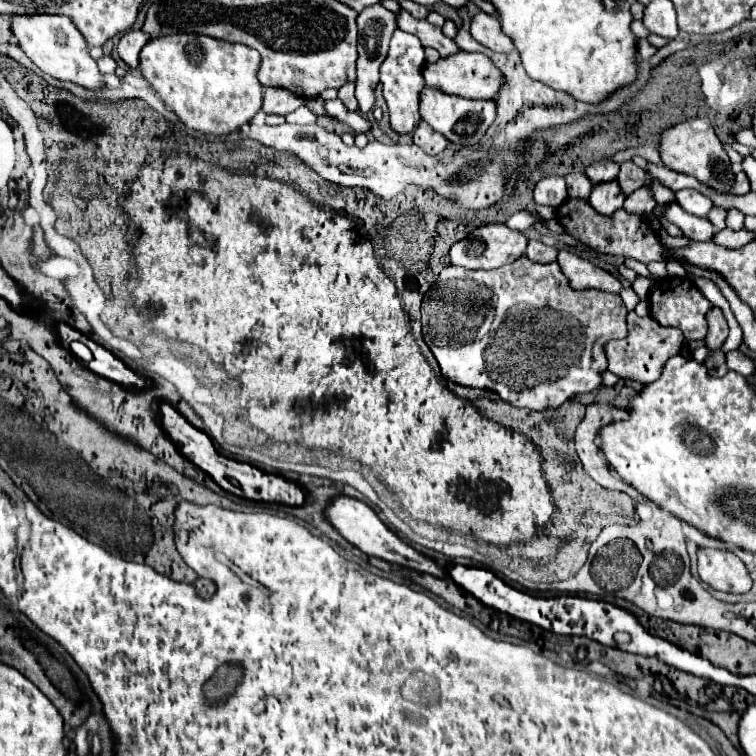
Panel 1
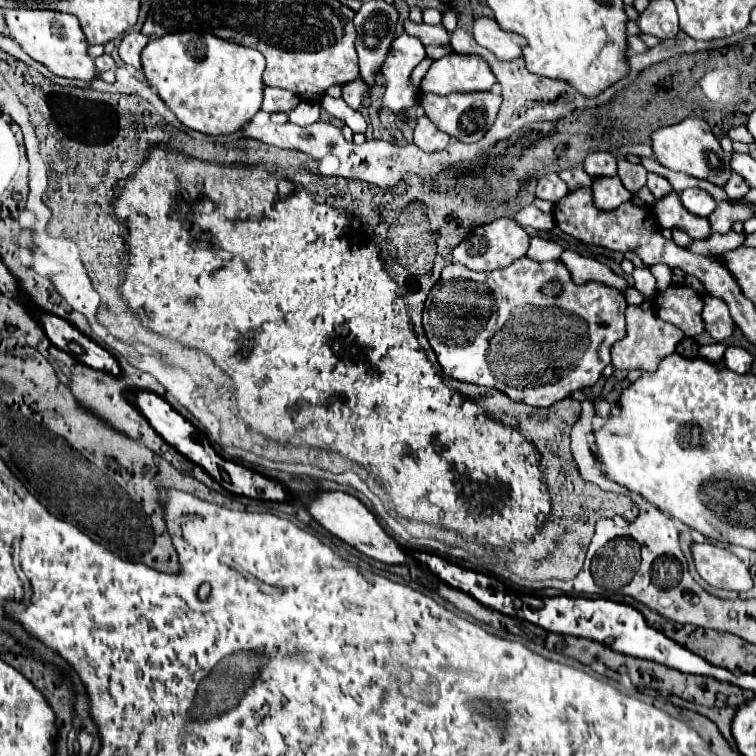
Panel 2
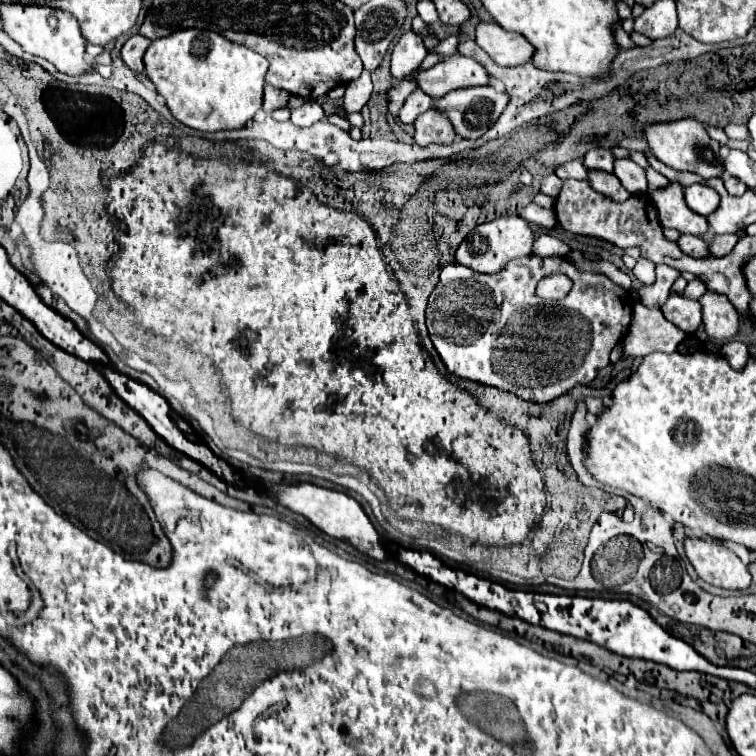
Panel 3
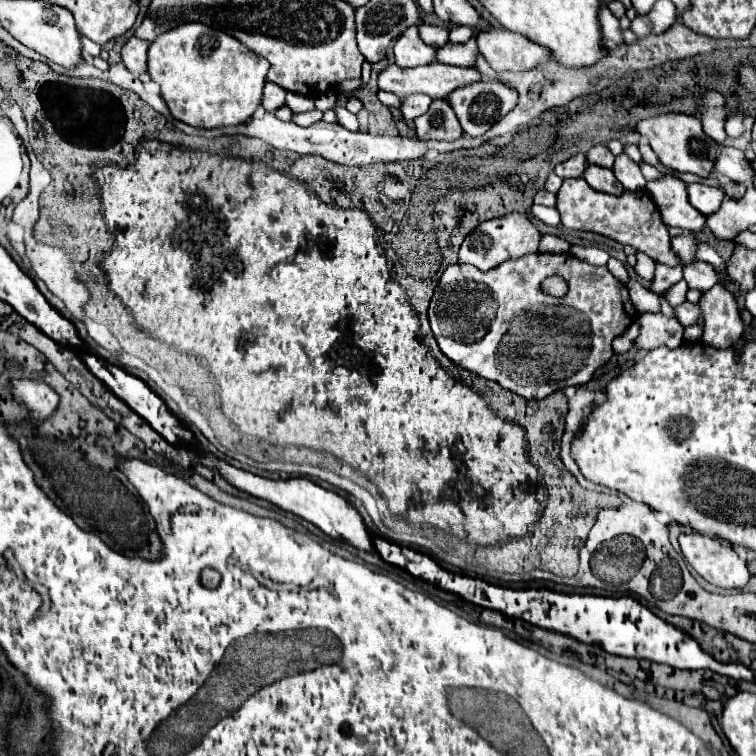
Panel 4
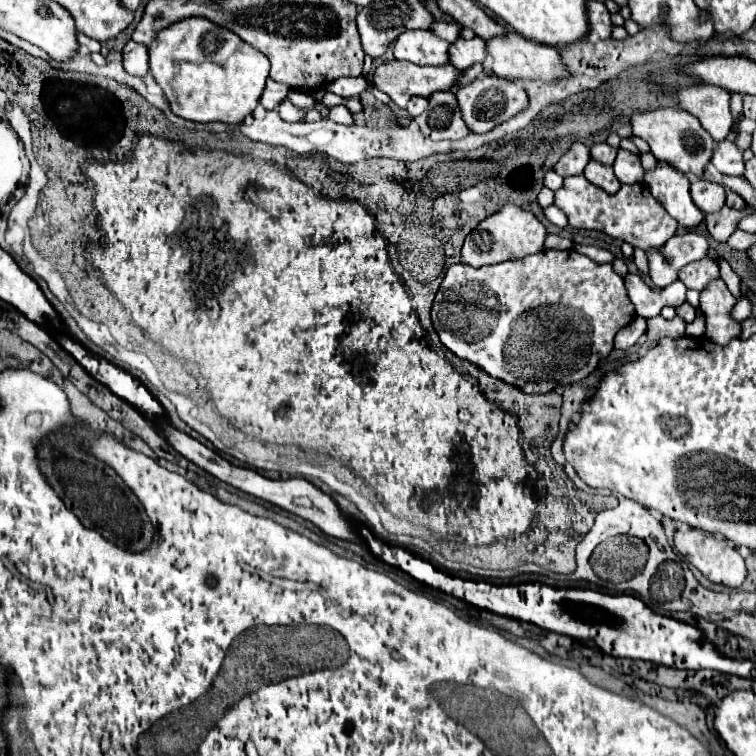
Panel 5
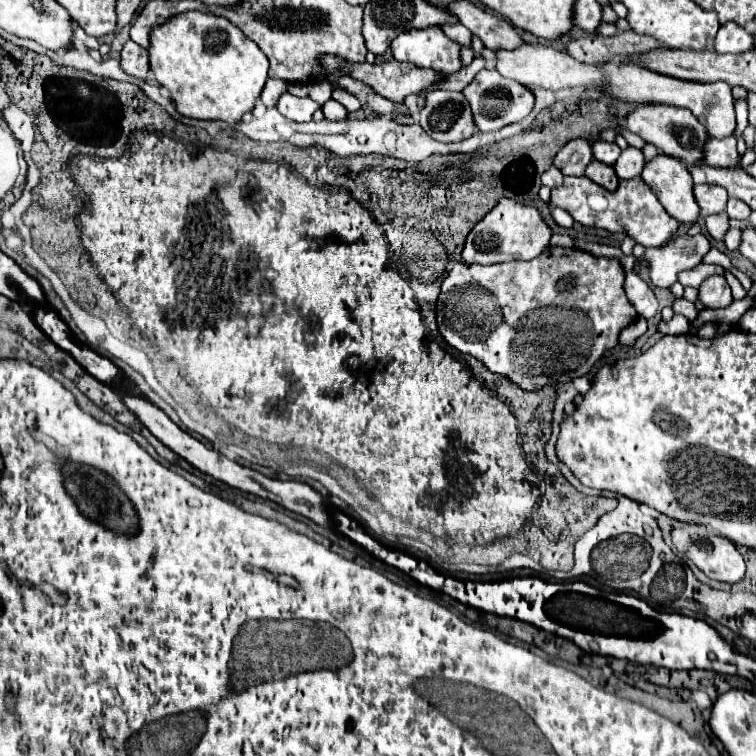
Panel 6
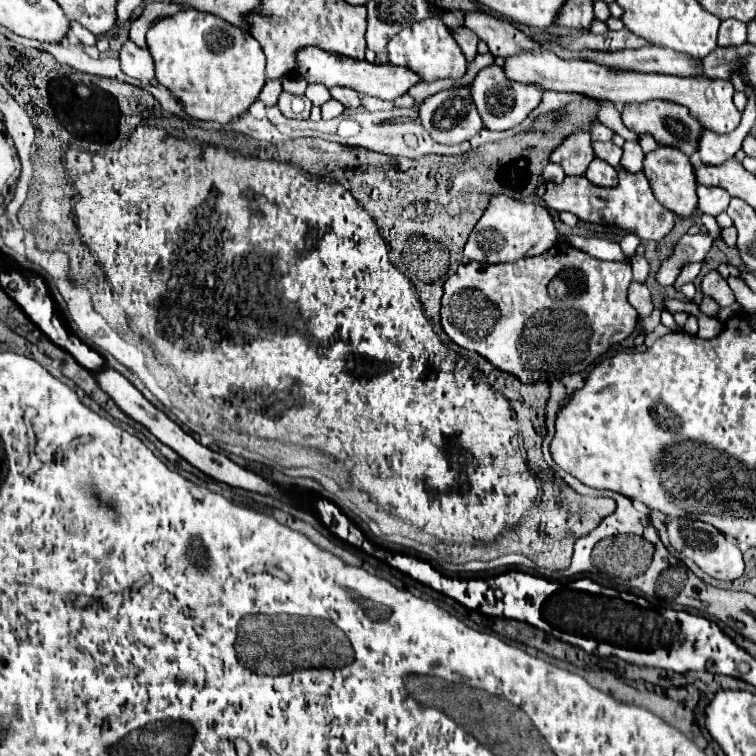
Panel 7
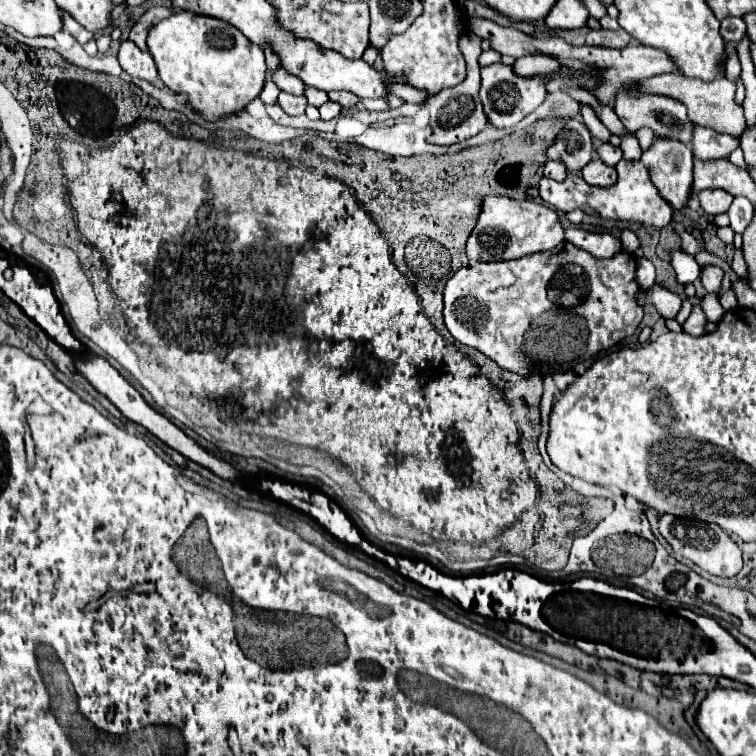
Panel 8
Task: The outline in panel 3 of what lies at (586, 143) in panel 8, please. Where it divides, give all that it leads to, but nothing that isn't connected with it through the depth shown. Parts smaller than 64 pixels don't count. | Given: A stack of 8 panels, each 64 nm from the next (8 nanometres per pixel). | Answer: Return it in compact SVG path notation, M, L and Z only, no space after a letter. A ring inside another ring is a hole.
M576 158L576 160L570 160L562 166L556 168L556 176L566 180L566 178L576 178L576 180L586 180L586 166L584 166L584 160L582 158Z

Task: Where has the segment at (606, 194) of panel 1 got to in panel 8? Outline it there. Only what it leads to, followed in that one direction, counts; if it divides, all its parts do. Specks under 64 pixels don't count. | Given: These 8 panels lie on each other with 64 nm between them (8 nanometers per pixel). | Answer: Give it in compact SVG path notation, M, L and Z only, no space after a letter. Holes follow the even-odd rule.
M598 158L582 168L582 176L592 186L612 186L616 182L616 170Z

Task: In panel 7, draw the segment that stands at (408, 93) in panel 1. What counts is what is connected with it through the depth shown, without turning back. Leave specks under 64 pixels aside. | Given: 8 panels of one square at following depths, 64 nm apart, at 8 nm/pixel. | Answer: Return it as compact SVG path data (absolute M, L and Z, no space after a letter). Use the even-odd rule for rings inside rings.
M430 2L430 6L432 6L434 16L420 20L416 24L412 24L410 28L404 28L388 42L388 62L392 66L410 68L412 72L416 72L416 76L422 82L434 82L434 80L444 80L444 78L460 80L466 74L464 54L460 52L450 28L440 18L440 12L444 12L440 8L440 4Z

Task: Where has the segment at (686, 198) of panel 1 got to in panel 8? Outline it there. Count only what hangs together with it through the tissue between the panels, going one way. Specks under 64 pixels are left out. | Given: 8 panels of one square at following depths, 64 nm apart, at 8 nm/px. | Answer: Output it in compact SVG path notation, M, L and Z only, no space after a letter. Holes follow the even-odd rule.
M704 190L704 192L700 192L698 200L700 200L700 206L704 208L706 214L716 216L716 214L728 212L734 198L724 190Z

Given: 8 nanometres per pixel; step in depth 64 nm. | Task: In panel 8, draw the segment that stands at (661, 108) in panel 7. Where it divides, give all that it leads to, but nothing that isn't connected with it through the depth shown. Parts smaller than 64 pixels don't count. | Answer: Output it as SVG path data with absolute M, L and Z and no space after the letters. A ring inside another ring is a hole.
M626 88L626 90L620 90L616 94L616 98L614 98L614 112L618 114L618 118L622 120L622 124L628 130L636 132L642 126L648 126L660 138L674 138L674 140L680 140L680 142L690 146L690 140L692 140L692 122L686 116L684 104L680 104L674 98L658 96L658 94L642 94L642 96L632 96L632 94L634 92L630 92L630 88Z

